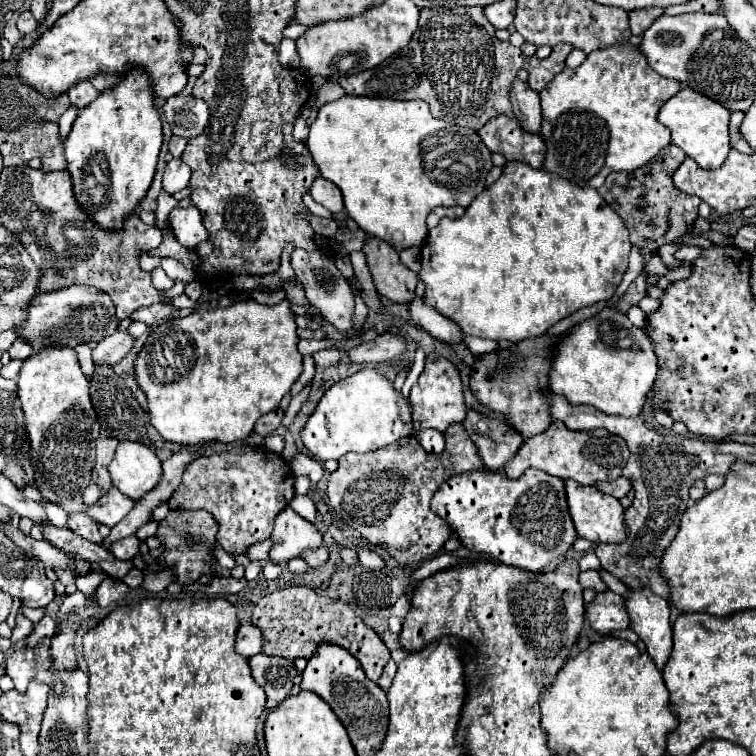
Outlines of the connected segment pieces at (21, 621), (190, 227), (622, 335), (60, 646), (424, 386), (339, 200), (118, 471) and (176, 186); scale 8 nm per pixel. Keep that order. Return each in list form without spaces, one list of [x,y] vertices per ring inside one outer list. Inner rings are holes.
[[[17,613],[17,623],[15,623],[15,627],[13,627],[11,641],[13,641],[13,643],[17,643],[19,639],[27,637],[27,635],[31,633],[31,629],[33,629],[33,623],[31,623],[27,617],[23,617],[21,613]]]
[[[189,205],[187,209],[183,209],[183,207],[171,209],[169,223],[173,227],[177,241],[187,249],[195,249],[201,241],[207,239],[207,229],[203,225],[201,213],[193,205]]]
[[[603,309],[561,337],[549,379],[551,389],[571,405],[593,405],[607,415],[639,417],[647,393],[653,389],[657,369],[657,355],[647,333],[635,327],[623,313]]]
[[[69,615],[63,623],[61,623],[61,633],[53,637],[51,641],[51,653],[55,659],[55,667],[57,669],[65,669],[65,667],[75,667],[75,649],[73,649],[73,639],[75,639],[75,631],[79,629],[81,619],[77,615]]]
[[[437,353],[427,355],[425,369],[411,389],[411,405],[413,405],[413,433],[423,431],[427,427],[445,433],[449,425],[461,423],[465,419],[467,409],[465,409],[459,369],[447,357],[441,357]]]
[[[317,177],[315,183],[311,185],[311,197],[315,203],[323,205],[331,213],[341,213],[343,211],[343,197],[337,185],[331,185],[327,179]]]
[[[121,441],[109,465],[113,487],[137,501],[151,491],[161,479],[161,461],[157,455],[137,441]]]
[[[171,159],[163,173],[163,189],[169,193],[181,191],[183,187],[189,185],[189,177],[191,177],[191,169],[181,159]]]

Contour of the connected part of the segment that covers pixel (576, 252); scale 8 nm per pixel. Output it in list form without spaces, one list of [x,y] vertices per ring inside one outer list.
[[[511,161],[505,165],[503,175],[491,187],[487,187],[479,197],[475,197],[475,201],[467,207],[463,217],[459,219],[445,217],[439,221],[435,229],[429,231],[427,241],[421,247],[419,279],[425,283],[423,301],[425,305],[437,309],[441,315],[457,323],[465,335],[475,335],[475,337],[485,337],[485,339],[505,339],[505,341],[521,341],[527,337],[539,337],[549,327],[553,327],[557,321],[569,317],[577,309],[595,305],[599,301],[609,301],[627,271],[629,251],[631,251],[631,243],[629,243],[627,227],[623,225],[623,221],[619,221],[619,215],[603,201],[603,197],[599,197],[595,189],[583,189],[583,187],[571,185],[567,179],[561,179],[555,175],[551,177],[551,173],[543,169],[533,169],[527,163]]]

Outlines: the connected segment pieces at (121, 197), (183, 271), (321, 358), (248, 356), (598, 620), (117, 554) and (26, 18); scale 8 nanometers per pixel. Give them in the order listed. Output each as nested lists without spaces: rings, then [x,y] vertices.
[[[135,69],[131,73],[127,71],[127,75],[123,75],[113,89],[103,91],[91,105],[87,105],[77,113],[73,129],[65,139],[67,171],[71,175],[71,183],[73,183],[75,199],[79,201],[79,207],[101,229],[123,229],[125,217],[139,207],[139,203],[147,195],[147,189],[153,181],[161,141],[163,141],[161,119],[153,107],[151,81],[147,73],[143,73],[141,69]]]
[[[165,257],[161,267],[165,269],[165,273],[173,279],[173,281],[183,281],[183,283],[189,283],[195,279],[195,271],[181,265],[177,259],[171,259],[171,257]]]
[[[339,351],[315,353],[313,359],[315,359],[315,365],[319,365],[319,367],[333,367],[333,365],[337,365],[337,361],[339,361]]]
[[[239,301],[227,309],[197,309],[189,317],[175,317],[155,327],[141,353],[135,357],[135,381],[149,403],[151,425],[165,441],[201,447],[211,441],[235,443],[247,437],[257,419],[279,407],[283,395],[303,371],[303,357],[297,351],[297,325],[289,301],[279,305],[259,305]]]
[[[599,591],[591,603],[587,603],[587,619],[591,627],[603,635],[629,627],[629,615],[625,601],[613,591]]]
[[[131,535],[127,539],[119,539],[119,541],[115,541],[115,545],[109,547],[109,551],[113,553],[115,559],[131,561],[139,553],[139,539],[135,535]]]
[[[23,11],[23,13],[19,15],[19,19],[17,19],[17,27],[19,27],[21,35],[27,35],[27,33],[35,31],[37,25],[39,25],[39,21],[33,17],[31,11]]]

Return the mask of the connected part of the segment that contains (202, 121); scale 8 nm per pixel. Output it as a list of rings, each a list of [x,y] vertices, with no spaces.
[[[175,95],[165,101],[163,115],[171,125],[173,135],[191,139],[203,133],[209,121],[209,107],[203,99]]]

